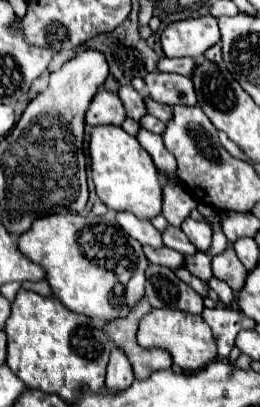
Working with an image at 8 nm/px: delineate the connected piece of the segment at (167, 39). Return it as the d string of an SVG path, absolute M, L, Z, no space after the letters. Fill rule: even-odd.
M199 16L171 22L161 34L163 54L169 58L199 58L219 42L219 26L213 16Z

